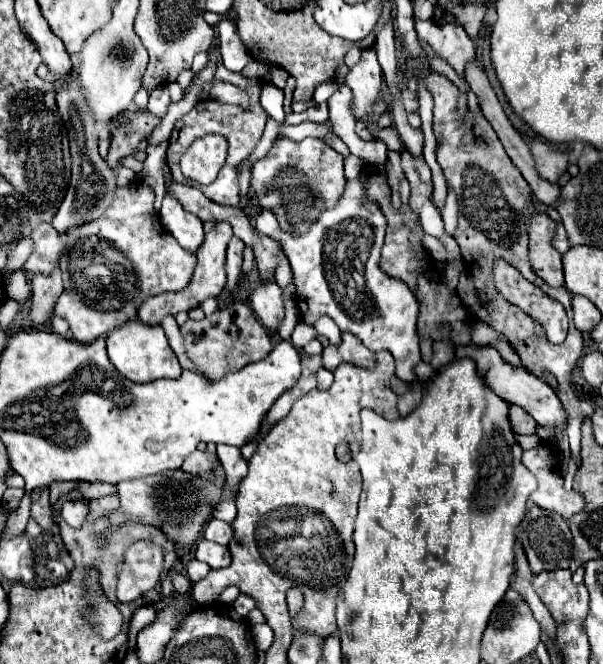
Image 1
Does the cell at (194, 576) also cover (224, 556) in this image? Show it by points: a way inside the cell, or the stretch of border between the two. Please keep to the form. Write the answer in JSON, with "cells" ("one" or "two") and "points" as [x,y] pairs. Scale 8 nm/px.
{"cells":"two","points":[[192,557],[194,559],[199,560],[199,562],[205,562],[205,564],[209,564],[209,566],[212,569]]}

